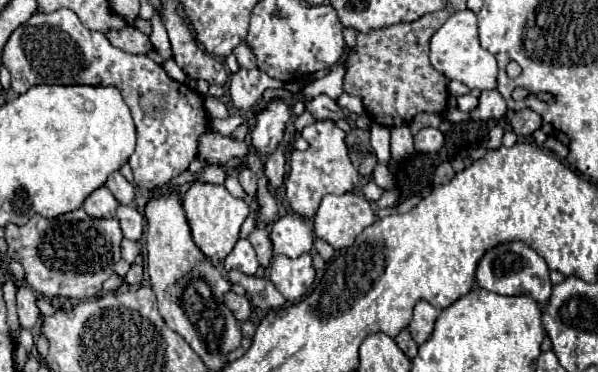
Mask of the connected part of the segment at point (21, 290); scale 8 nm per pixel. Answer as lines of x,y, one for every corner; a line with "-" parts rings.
20,285
18,287
18,317
20,317
20,325
26,329
32,329
38,319
40,319
40,309
38,309
38,295
28,287
28,285

